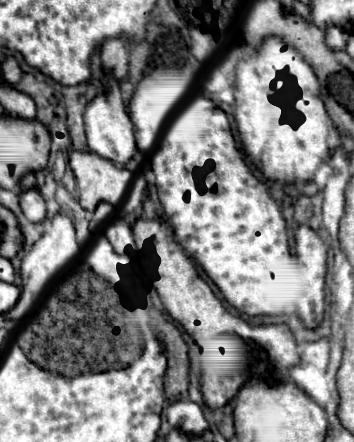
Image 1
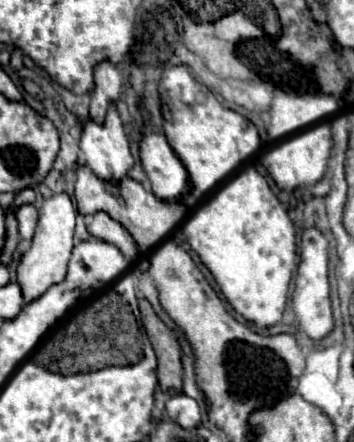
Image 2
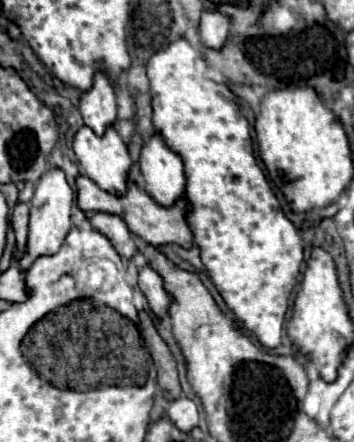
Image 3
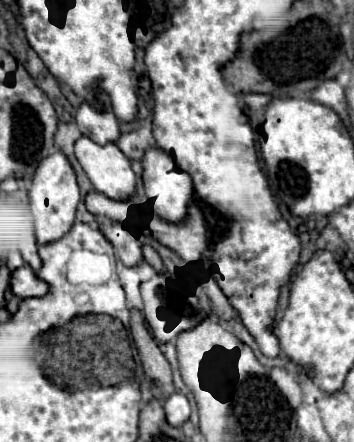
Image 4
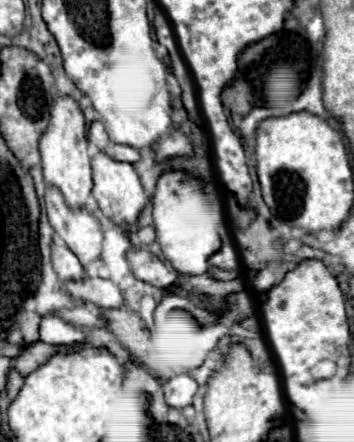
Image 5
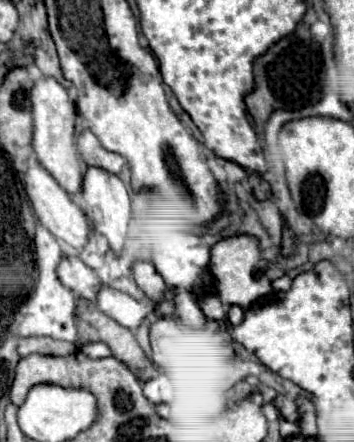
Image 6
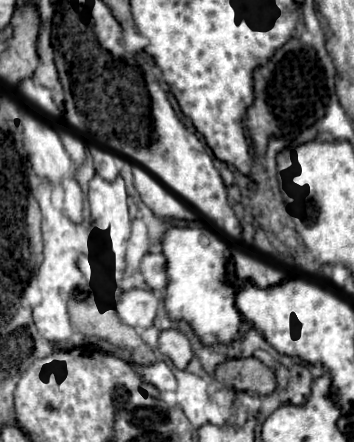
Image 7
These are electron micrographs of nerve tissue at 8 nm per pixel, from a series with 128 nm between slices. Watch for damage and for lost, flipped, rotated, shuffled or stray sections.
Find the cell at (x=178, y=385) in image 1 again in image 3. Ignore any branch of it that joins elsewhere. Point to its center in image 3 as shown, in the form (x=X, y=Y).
(x=168, y=376)

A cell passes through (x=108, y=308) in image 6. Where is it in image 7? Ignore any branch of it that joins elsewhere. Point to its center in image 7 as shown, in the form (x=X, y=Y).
(x=138, y=308)

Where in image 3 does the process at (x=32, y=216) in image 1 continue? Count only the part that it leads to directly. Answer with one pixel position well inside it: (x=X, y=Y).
(x=20, y=217)

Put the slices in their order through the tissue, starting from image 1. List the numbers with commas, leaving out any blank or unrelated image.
1, 2, 3, 4, 5, 6, 7

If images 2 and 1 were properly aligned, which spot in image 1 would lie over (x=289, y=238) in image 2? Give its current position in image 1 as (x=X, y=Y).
(x=284, y=242)

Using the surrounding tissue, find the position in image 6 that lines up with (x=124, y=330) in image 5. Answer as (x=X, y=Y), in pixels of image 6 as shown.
(x=117, y=332)

